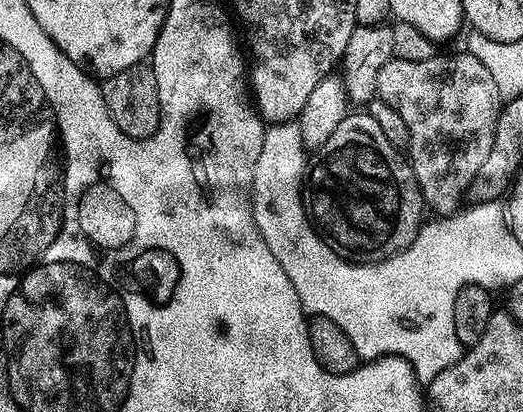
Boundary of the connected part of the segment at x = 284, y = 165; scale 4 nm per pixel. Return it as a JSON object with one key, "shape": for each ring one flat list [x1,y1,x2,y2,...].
{"shape":[[295,121,277,122,269,125,262,140,262,153,258,164,254,164,252,181,252,215,256,227,262,231,266,248,274,252,274,260,282,264,282,272,290,276,294,292,309,315,334,320,342,332,354,344,356,355,362,360,385,356,399,356,412,366,412,371,421,383,427,384,450,364,462,357,462,347,458,332,454,332,454,300,452,292,436,290,436,274,420,274,420,262,414,258,400,258,397,254,384,262,357,264,334,252,317,234,308,219,308,211,302,197,302,187,306,182,306,149]]}

